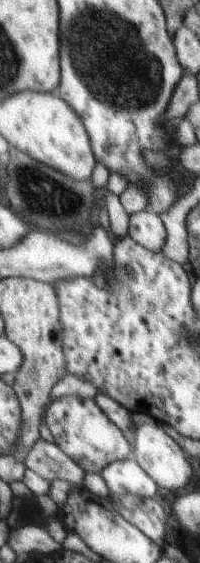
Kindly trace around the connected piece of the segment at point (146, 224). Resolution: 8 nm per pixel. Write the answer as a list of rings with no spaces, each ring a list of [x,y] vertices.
[[[144,209],[131,216],[129,235],[142,247],[160,253],[160,248],[165,240],[165,229],[154,212]]]

